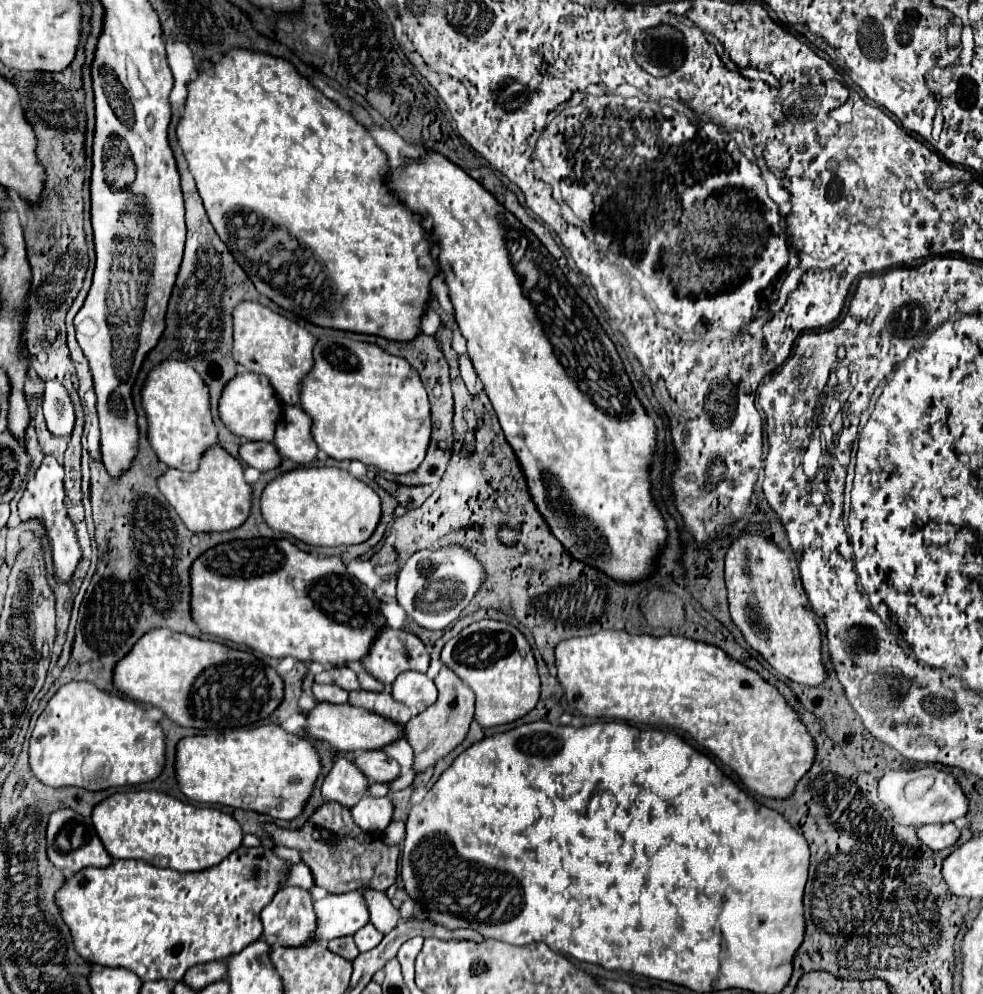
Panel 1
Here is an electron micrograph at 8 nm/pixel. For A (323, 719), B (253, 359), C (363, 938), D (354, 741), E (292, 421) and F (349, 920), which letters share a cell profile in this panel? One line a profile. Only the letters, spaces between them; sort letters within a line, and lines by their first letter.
A D
B
C
E
F

